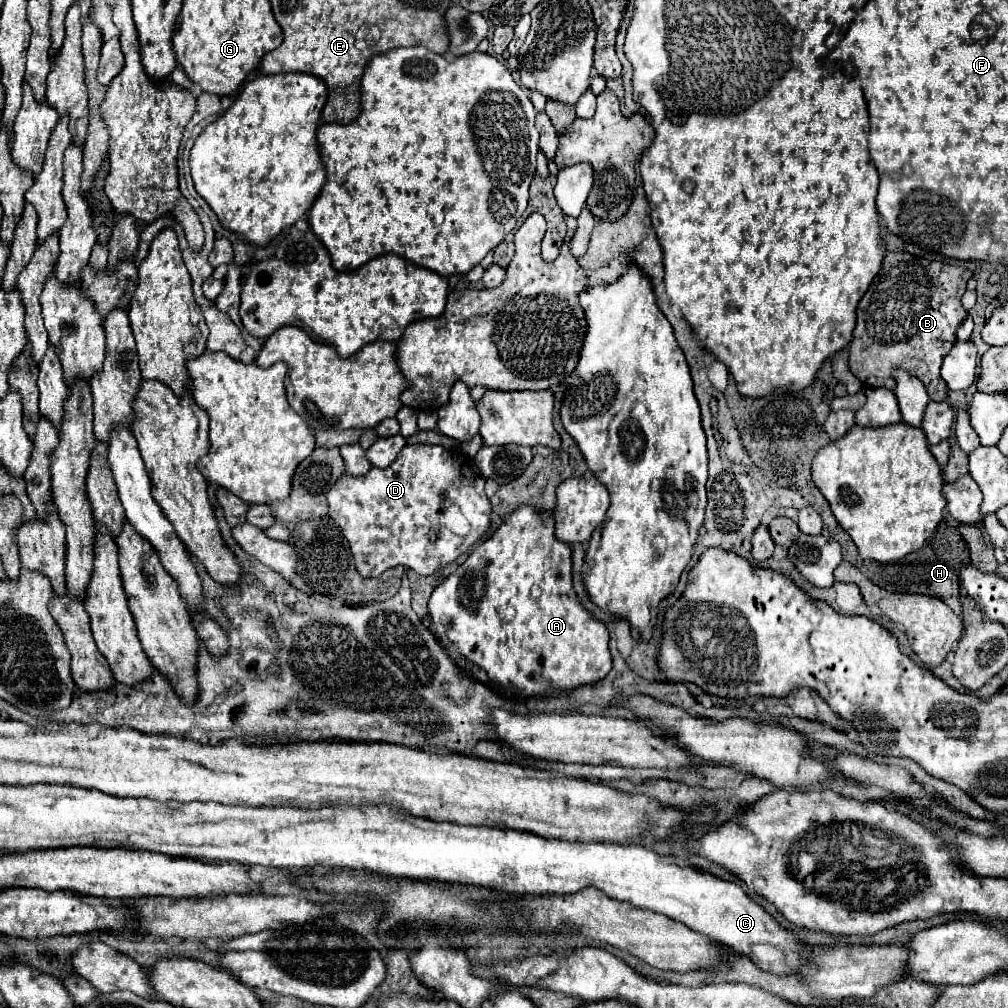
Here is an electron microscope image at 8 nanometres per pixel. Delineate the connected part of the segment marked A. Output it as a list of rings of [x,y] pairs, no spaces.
[[[526,504],[522,508],[516,508],[508,518],[504,518],[500,528],[486,542],[482,542],[466,558],[466,562],[460,564],[440,586],[434,588],[434,592],[432,592],[430,600],[428,600],[428,608],[430,608],[430,620],[432,620],[434,634],[438,636],[440,644],[444,648],[458,650],[470,662],[474,662],[480,668],[484,668],[486,674],[490,676],[490,680],[498,682],[504,688],[514,686],[522,696],[544,696],[546,690],[550,690],[550,688],[570,690],[570,688],[576,688],[580,684],[592,684],[596,680],[602,680],[610,672],[610,668],[612,668],[612,658],[610,658],[610,650],[608,650],[608,630],[606,630],[602,620],[594,618],[580,604],[580,600],[578,600],[578,596],[574,592],[574,584],[572,584],[572,550],[570,550],[570,546],[556,540],[552,514],[542,514],[542,512],[538,512],[538,508],[530,508]]]

